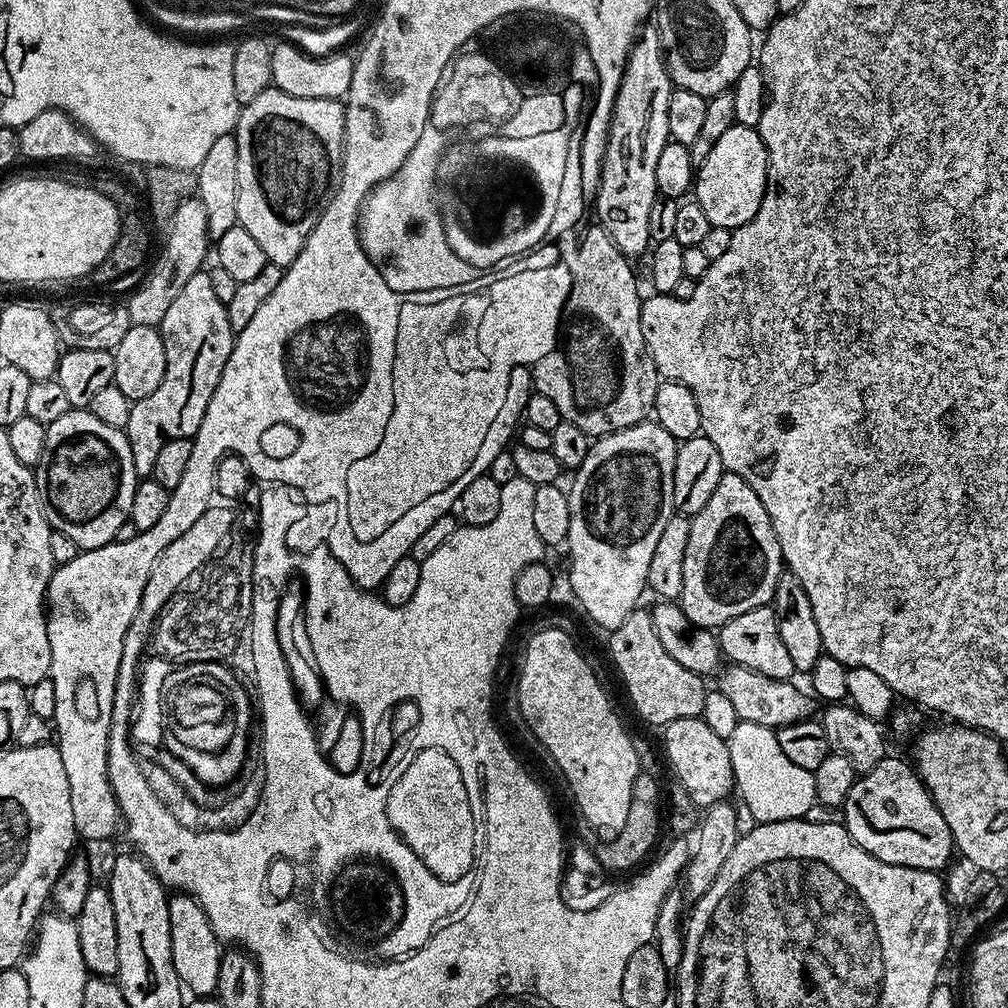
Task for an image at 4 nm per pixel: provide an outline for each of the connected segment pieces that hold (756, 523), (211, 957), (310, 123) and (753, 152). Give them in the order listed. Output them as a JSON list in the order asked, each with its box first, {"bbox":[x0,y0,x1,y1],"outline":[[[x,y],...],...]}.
[{"bbox":[678,471,786,630],"outline":[[[725,471],[706,506],[702,506],[691,521],[690,542],[686,542],[686,558],[682,561],[682,594],[678,601],[686,618],[690,618],[690,622],[699,628],[718,630],[726,622],[738,618],[738,614],[746,614],[746,610],[771,605],[775,587],[786,565],[770,514],[766,514],[766,506],[762,506],[758,494],[754,494],[754,490],[746,486],[738,474]]]},{"bbox":[168,894,222,998],"outline":[[[172,894],[168,898],[170,914],[170,958],[181,985],[196,998],[208,998],[216,991],[218,966],[222,955],[222,941],[214,934],[210,918],[193,896]]]},{"bbox":[234,86,344,269],"outline":[[[269,86],[240,109],[234,135],[238,142],[238,210],[239,227],[245,228],[262,246],[270,264],[285,269],[298,258],[310,230],[334,188],[334,174],[339,173],[344,158],[344,104],[326,98],[298,98]]]},{"bbox":[694,123,768,229],"outline":[[[735,123],[715,143],[694,181],[694,199],[706,210],[713,228],[734,229],[750,222],[758,214],[758,206],[768,185],[768,151],[759,131]]]}]

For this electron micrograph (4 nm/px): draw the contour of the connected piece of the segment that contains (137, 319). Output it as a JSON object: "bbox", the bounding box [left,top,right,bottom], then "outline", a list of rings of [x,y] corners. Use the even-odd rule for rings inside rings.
{"bbox":[126,198,210,328],"outline":[[[191,198],[182,202],[173,214],[168,232],[168,241],[160,252],[156,261],[151,261],[147,269],[148,277],[136,288],[136,293],[126,300],[128,313],[133,324],[138,326],[150,326],[155,328],[166,318],[166,309],[170,302],[174,302],[176,295],[186,286],[189,278],[194,278],[196,272],[205,267],[204,259],[210,256],[210,237],[208,223],[206,222],[206,210],[200,199]]]}

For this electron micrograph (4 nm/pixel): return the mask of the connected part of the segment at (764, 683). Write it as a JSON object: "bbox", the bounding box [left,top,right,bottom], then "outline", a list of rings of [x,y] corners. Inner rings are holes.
{"bbox":[718,663,813,730],"outline":[[[729,663],[727,667],[719,673],[721,676],[718,691],[726,694],[726,699],[733,704],[734,710],[738,710],[740,721],[758,722],[758,726],[779,730],[794,722],[813,719],[813,697],[805,689],[804,693],[802,689],[795,688],[792,680],[770,678],[758,670],[750,670],[741,664]]]}

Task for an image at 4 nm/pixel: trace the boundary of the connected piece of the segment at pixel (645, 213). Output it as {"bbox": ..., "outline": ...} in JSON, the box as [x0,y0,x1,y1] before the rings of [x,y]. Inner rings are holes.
{"bbox":[594,27,673,258],"outline":[[[645,27],[633,43],[628,53],[628,63],[624,66],[624,77],[620,80],[620,89],[612,105],[612,124],[608,128],[608,145],[604,151],[604,165],[600,171],[600,187],[594,197],[594,208],[599,227],[608,231],[608,236],[622,250],[622,254],[635,258],[649,251],[653,243],[652,211],[658,201],[658,178],[654,178],[658,158],[662,150],[670,142],[668,134],[668,111],[670,110],[670,94],[673,83],[668,77],[668,66],[664,55],[664,46],[660,43],[660,33],[655,27]]]}

